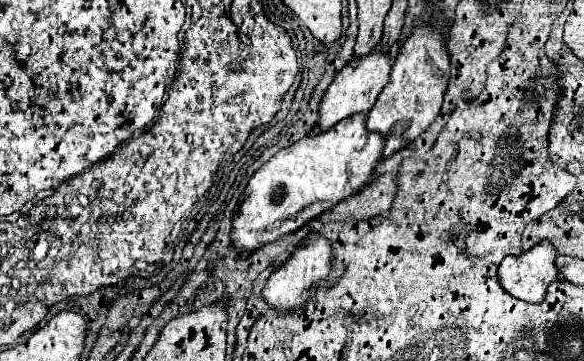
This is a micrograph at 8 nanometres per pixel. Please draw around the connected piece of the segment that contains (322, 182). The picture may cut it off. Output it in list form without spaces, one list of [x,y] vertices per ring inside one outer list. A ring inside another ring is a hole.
[[[353,115],[329,131],[309,135],[275,153],[249,179],[239,211],[231,221],[231,247],[237,253],[255,253],[283,235],[295,233],[349,195],[359,193],[381,161],[383,139],[365,129],[365,117]]]

